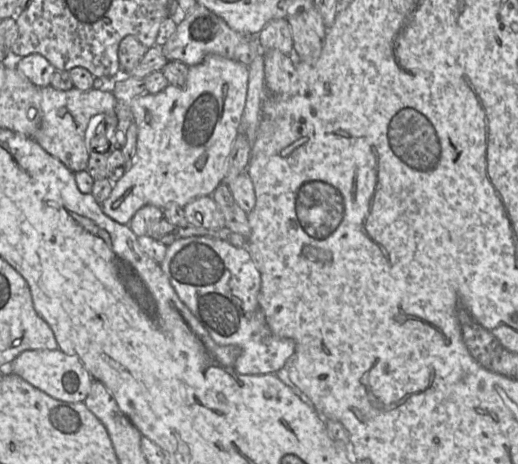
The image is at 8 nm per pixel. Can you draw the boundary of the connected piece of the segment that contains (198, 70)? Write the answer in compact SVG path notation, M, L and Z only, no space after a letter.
M210 54L207 55L201 63L189 67L187 80L183 86L169 84L164 90L157 94L145 92L142 95L135 97L130 105L131 112L134 116L134 122L138 127L135 157L133 162L128 165L123 176L113 184L113 189L109 197L101 203L101 208L104 214L120 224L129 225L134 214L145 205L154 205L162 210L170 205L178 205L183 208L198 197L211 196L217 186L225 181L228 159L233 144L241 131L242 115L247 98L248 80L248 66L240 63L236 59Z

